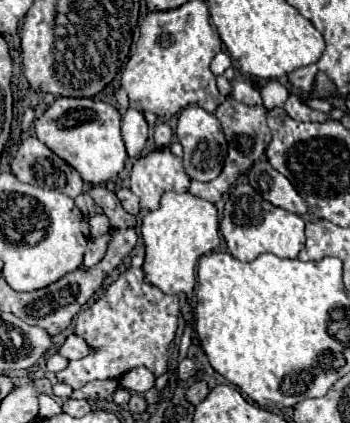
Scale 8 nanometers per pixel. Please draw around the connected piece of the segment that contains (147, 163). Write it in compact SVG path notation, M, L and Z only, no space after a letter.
M158 148L138 158L130 172L130 190L140 198L140 206L146 210L156 210L164 192L186 192L188 188L190 178L182 168L182 160L168 148Z

